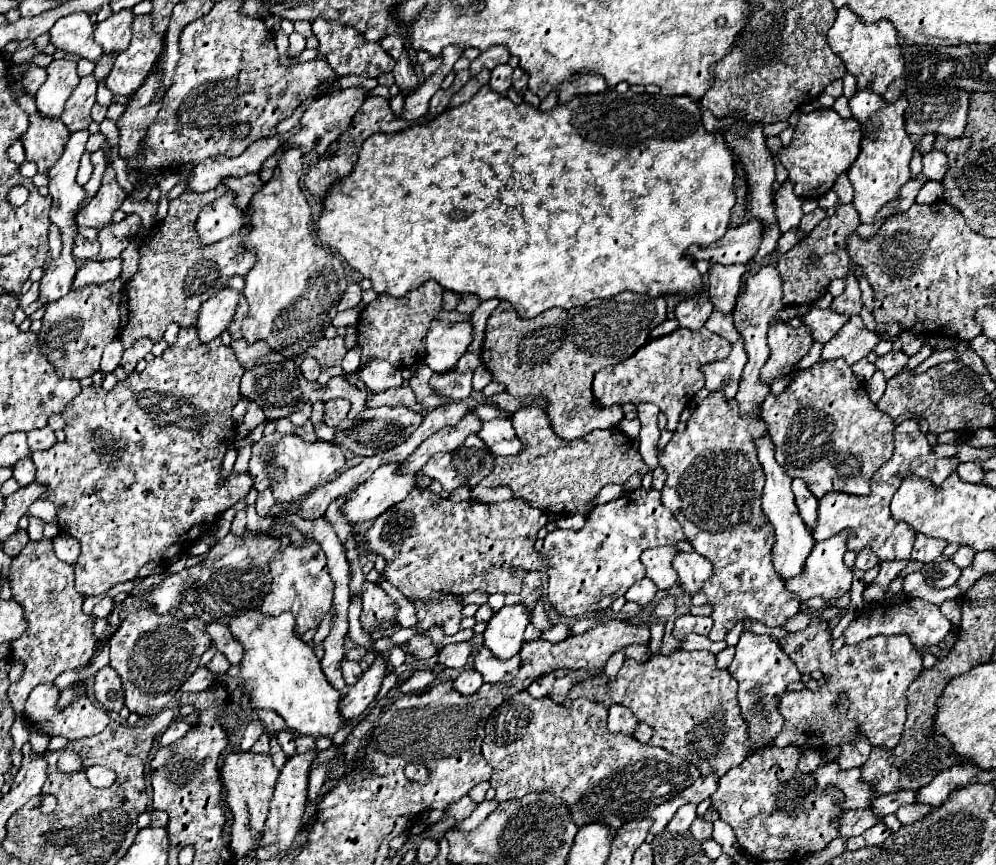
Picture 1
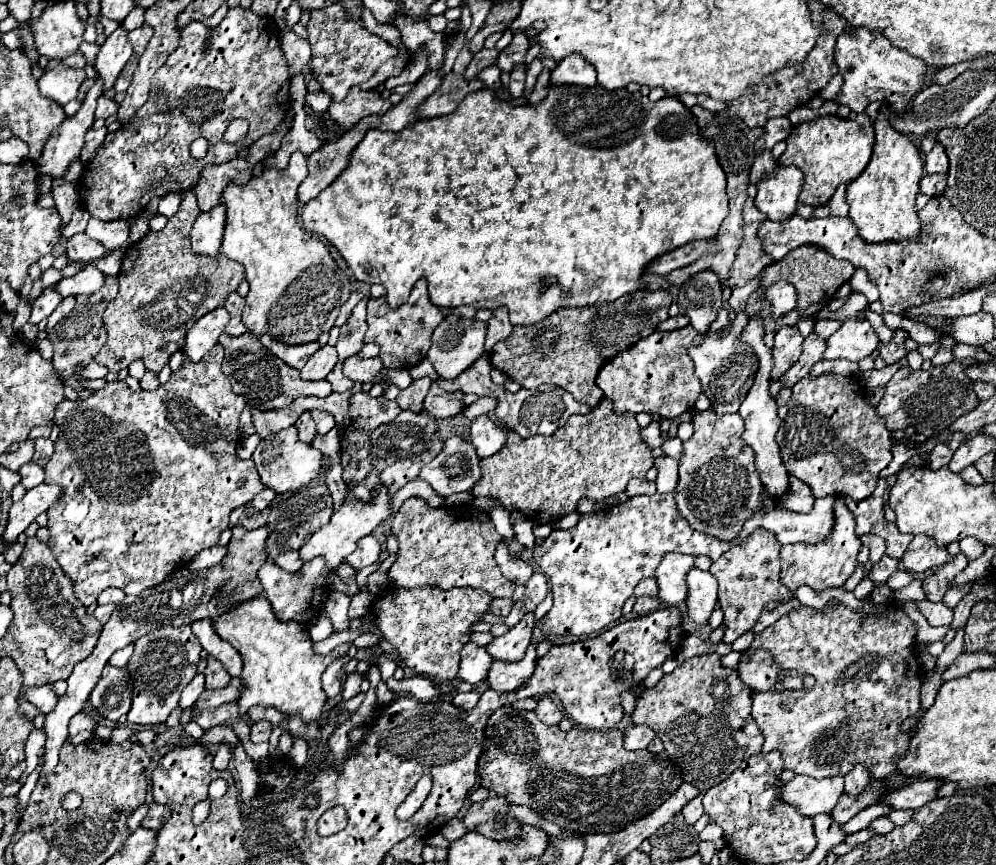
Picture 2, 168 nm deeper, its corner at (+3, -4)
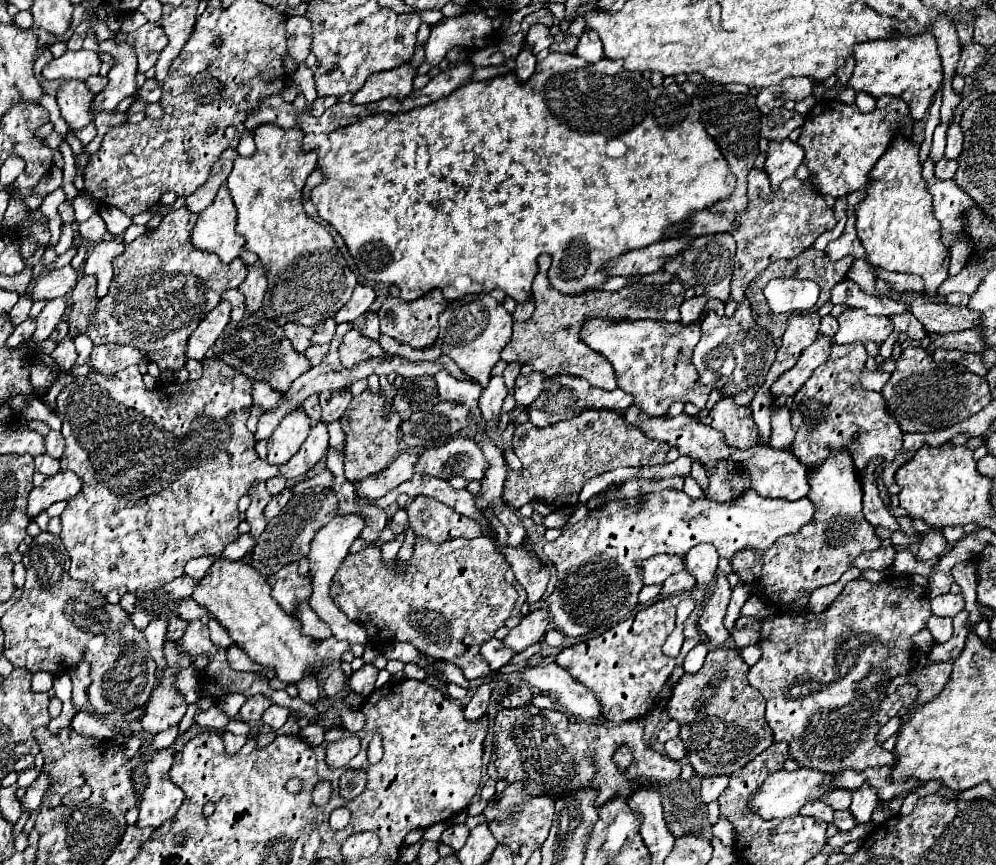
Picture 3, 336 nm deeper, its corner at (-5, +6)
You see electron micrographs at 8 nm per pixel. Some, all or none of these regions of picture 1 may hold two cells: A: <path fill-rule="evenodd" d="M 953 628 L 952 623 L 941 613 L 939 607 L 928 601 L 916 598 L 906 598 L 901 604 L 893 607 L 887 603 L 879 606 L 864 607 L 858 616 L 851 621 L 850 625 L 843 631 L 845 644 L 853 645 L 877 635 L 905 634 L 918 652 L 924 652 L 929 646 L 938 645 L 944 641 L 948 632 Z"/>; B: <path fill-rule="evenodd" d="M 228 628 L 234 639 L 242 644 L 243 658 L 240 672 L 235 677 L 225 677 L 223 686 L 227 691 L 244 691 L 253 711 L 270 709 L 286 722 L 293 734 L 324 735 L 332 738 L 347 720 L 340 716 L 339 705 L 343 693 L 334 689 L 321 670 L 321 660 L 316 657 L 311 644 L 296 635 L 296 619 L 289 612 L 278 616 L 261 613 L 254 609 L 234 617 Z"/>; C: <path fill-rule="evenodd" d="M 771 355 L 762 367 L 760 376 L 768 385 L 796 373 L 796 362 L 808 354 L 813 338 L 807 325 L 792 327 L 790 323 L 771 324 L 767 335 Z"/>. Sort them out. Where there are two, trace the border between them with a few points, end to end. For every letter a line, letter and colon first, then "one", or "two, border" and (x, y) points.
A: one
B: one
C: one

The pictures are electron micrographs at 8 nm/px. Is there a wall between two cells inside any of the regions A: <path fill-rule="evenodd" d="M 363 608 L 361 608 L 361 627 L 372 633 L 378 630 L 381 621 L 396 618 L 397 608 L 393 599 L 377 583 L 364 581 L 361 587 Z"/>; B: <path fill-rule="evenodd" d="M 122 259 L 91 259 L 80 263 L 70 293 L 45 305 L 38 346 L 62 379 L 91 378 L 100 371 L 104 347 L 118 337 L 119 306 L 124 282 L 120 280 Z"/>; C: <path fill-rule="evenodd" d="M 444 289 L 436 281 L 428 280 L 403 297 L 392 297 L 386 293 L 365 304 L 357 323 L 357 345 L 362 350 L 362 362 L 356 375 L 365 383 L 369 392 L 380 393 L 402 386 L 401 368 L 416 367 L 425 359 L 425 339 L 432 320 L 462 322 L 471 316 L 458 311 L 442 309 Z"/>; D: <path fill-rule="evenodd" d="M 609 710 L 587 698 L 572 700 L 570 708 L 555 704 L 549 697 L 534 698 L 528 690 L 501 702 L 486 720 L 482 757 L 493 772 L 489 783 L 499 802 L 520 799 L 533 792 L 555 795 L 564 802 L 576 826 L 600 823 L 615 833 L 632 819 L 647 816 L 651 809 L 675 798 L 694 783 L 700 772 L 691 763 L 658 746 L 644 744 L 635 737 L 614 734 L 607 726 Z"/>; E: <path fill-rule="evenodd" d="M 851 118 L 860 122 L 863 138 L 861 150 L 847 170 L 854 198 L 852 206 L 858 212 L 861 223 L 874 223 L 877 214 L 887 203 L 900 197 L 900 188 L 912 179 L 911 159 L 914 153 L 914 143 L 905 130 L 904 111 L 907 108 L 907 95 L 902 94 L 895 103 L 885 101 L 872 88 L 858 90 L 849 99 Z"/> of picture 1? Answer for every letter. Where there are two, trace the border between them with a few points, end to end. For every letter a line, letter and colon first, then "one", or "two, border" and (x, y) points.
A: one
B: two, border (119, 277), (100, 284), (89, 284), (71, 290)
C: two, border (363, 364), (371, 357), (374, 357), (385, 359), (400, 368)
D: one
E: one

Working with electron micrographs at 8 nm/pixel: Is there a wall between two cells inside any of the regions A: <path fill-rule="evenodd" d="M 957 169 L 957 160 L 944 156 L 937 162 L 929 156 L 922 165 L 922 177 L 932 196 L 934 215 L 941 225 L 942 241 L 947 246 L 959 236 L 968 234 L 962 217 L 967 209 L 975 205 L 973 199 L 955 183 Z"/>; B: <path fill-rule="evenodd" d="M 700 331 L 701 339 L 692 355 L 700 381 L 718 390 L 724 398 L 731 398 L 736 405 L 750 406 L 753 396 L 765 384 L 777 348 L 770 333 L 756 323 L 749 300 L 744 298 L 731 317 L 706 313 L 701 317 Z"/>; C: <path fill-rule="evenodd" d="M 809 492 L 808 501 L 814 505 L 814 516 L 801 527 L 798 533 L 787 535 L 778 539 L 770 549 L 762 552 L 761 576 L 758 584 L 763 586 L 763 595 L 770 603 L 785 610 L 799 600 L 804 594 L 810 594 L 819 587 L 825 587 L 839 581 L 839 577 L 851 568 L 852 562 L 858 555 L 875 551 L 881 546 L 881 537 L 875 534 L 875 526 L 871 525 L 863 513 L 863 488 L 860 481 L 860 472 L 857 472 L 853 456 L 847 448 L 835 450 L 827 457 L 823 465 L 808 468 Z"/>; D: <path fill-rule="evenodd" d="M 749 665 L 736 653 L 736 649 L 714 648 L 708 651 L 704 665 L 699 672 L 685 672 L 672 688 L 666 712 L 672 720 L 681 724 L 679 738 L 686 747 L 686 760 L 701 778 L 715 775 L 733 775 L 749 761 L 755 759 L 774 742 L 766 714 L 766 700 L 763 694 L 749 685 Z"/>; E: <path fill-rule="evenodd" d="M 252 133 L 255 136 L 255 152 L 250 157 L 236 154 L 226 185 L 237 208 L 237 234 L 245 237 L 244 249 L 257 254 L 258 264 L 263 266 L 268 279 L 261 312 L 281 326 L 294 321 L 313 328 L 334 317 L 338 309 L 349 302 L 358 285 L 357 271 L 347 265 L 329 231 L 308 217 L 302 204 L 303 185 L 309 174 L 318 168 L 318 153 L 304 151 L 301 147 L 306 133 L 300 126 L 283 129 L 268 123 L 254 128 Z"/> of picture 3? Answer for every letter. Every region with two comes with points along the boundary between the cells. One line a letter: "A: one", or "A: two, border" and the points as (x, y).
A: two, border (936, 162), (933, 170), (935, 174), (942, 179), (953, 179)
B: one
C: one
D: one
E: one

